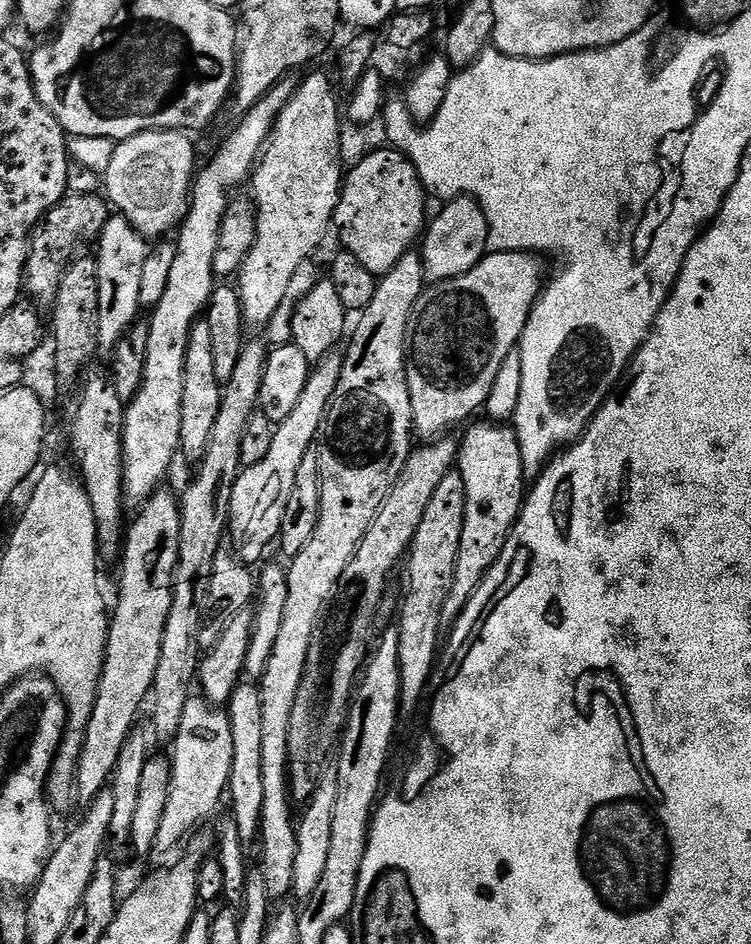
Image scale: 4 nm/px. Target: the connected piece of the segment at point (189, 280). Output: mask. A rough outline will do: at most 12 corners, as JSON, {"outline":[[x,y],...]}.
{"outline":[[294,84],[265,94],[199,169],[124,409],[124,499],[178,456],[190,330],[218,277],[222,214]]}

